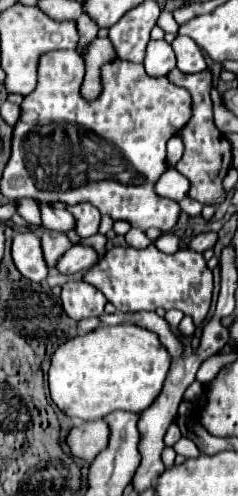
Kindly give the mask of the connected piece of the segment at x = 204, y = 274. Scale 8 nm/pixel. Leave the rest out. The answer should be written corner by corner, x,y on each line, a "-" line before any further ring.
154,244
144,250
132,246
112,248
100,264
84,274
84,280
96,286
118,312
176,308
192,316
196,326
206,318
212,300
212,272
200,252
178,250
176,254
164,254

